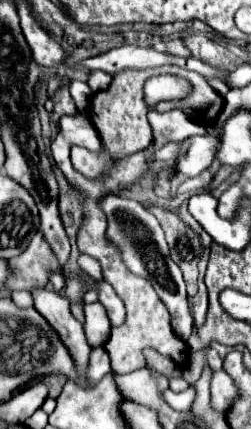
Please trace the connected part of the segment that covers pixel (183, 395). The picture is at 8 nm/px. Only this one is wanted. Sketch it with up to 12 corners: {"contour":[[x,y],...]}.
{"contour":[[192,386],[180,393],[169,388],[163,399],[177,411],[189,411],[196,392]]}

